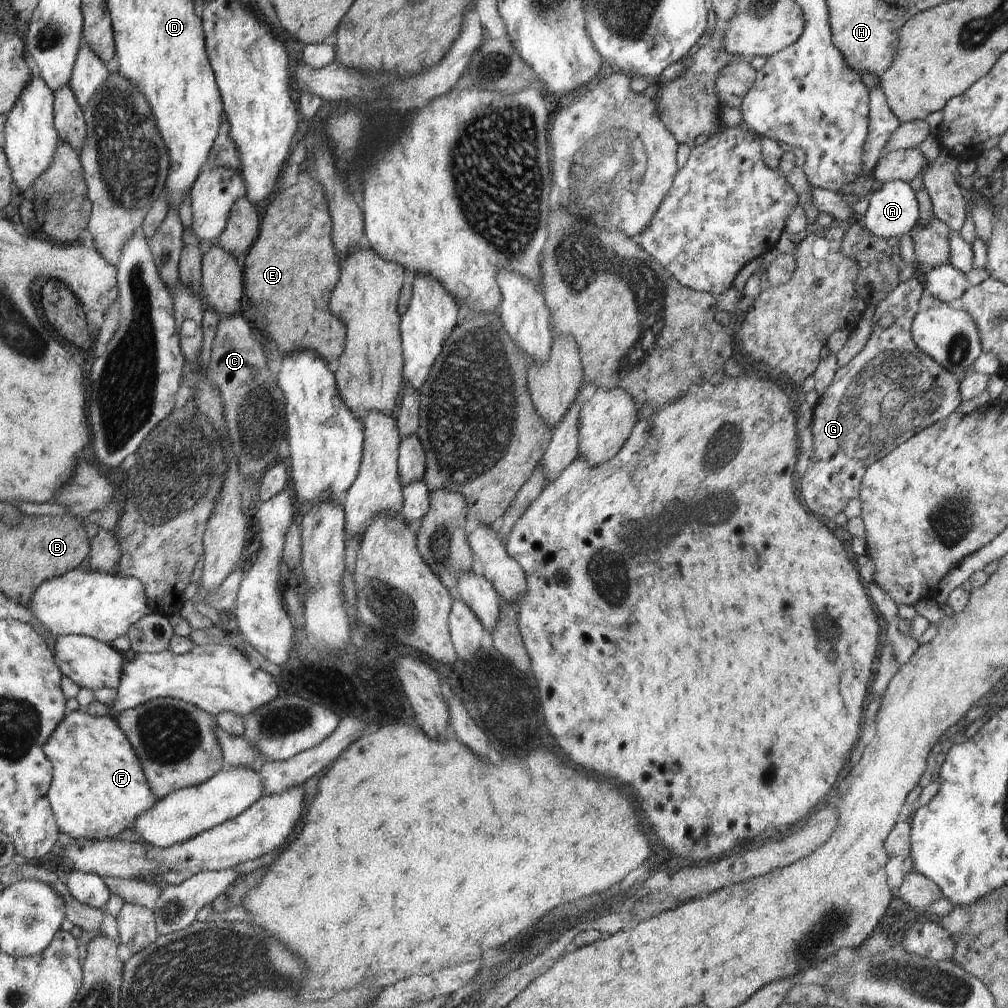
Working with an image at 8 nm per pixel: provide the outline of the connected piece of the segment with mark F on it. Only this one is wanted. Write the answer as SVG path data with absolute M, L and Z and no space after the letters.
M83 708L69 711L64 720L56 726L54 732L44 743L42 752L53 766L52 780L47 797L54 813L60 832L72 838L86 838L94 841L111 839L118 836L132 822L156 804L157 798L152 794L140 760L123 730L118 726L115 717L96 717L85 712Z

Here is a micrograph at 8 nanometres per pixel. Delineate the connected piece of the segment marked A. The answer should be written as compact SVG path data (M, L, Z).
M896 179L872 192L860 223L883 239L911 233L918 224L918 200L910 183Z

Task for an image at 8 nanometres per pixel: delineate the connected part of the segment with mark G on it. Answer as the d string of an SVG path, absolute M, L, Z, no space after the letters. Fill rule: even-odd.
M913 277L894 287L894 290L877 304L871 312L874 326L866 346L848 364L836 370L832 384L818 397L812 408L812 452L808 458L806 472L800 477L798 494L802 503L814 514L822 514L834 520L836 514L843 512L852 498L859 498L861 481L868 466L906 442L906 439L944 420L962 404L961 382L956 374L940 366L912 340L911 326L914 316L921 310L919 302L924 289L920 281ZM886 314L892 316L894 324L890 328L881 328L877 322Z

